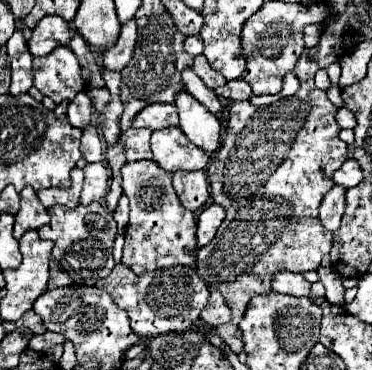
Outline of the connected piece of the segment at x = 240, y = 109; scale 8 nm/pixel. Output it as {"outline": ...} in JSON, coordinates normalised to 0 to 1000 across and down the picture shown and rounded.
{"outline":[[[901,43],[895,59],[868,76],[858,119],[847,130],[820,130],[804,168],[793,173],[793,200],[809,222],[798,254],[750,265],[723,286],[621,276],[610,292],[610,341],[594,373],[594,400],[578,411],[578,427],[567,427],[556,449],[567,541],[605,562],[605,595],[594,600],[578,643],[556,665],[535,670],[524,724],[562,778],[578,773],[594,784],[610,827],[626,843],[626,859],[583,886],[583,903],[621,935],[626,951],[653,946],[642,870],[664,838],[669,811],[691,795],[728,789],[734,741],[750,730],[852,730],[863,697],[890,676],[895,632],[879,627],[858,600],[858,551],[901,497],[895,465],[933,432],[933,389],[911,378],[917,346],[901,330],[906,292],[895,292],[895,276],[879,265],[879,254],[847,232],[841,211],[858,184],[879,184],[890,168],[911,168],[911,157],[949,130],[949,92],[954,81],[938,70],[938,49]]]}

